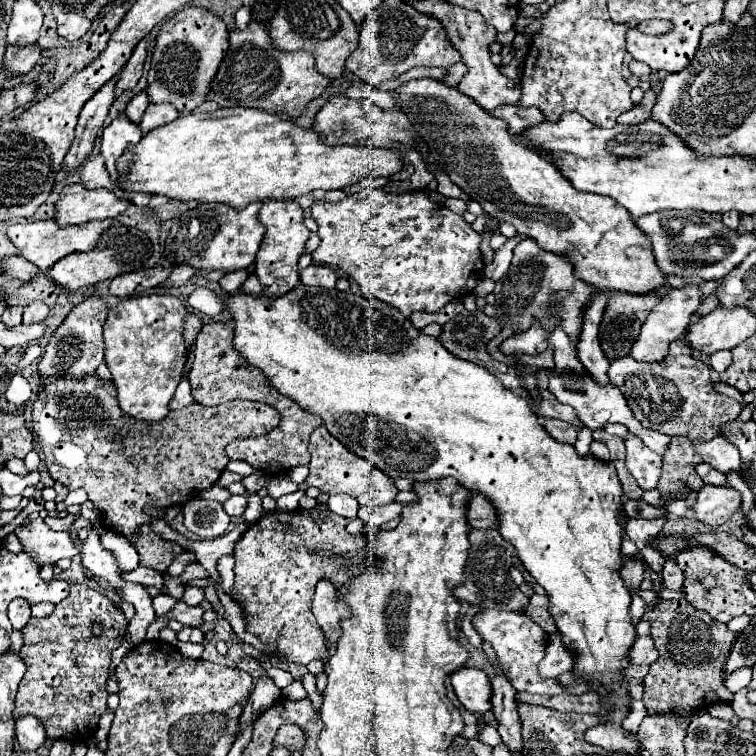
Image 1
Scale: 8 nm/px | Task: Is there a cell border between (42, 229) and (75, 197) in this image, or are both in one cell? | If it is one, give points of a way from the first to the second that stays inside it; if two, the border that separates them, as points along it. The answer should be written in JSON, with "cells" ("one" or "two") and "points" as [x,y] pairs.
{"cells":"two","points":[[54,218],[59,226],[64,227],[86,224],[87,222],[92,221],[106,219],[113,220]]}

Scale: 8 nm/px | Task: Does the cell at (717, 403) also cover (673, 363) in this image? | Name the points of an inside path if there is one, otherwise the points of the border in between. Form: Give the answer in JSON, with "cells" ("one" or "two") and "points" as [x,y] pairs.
{"cells":"one","points":[[717,406],[704,407]]}

